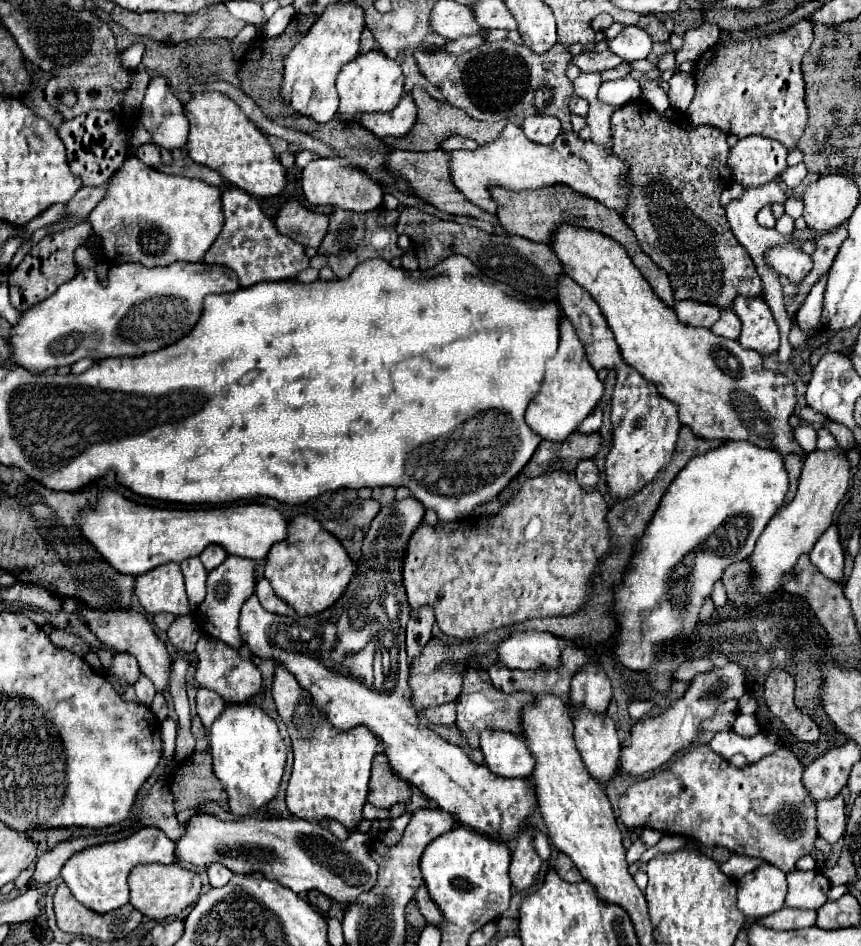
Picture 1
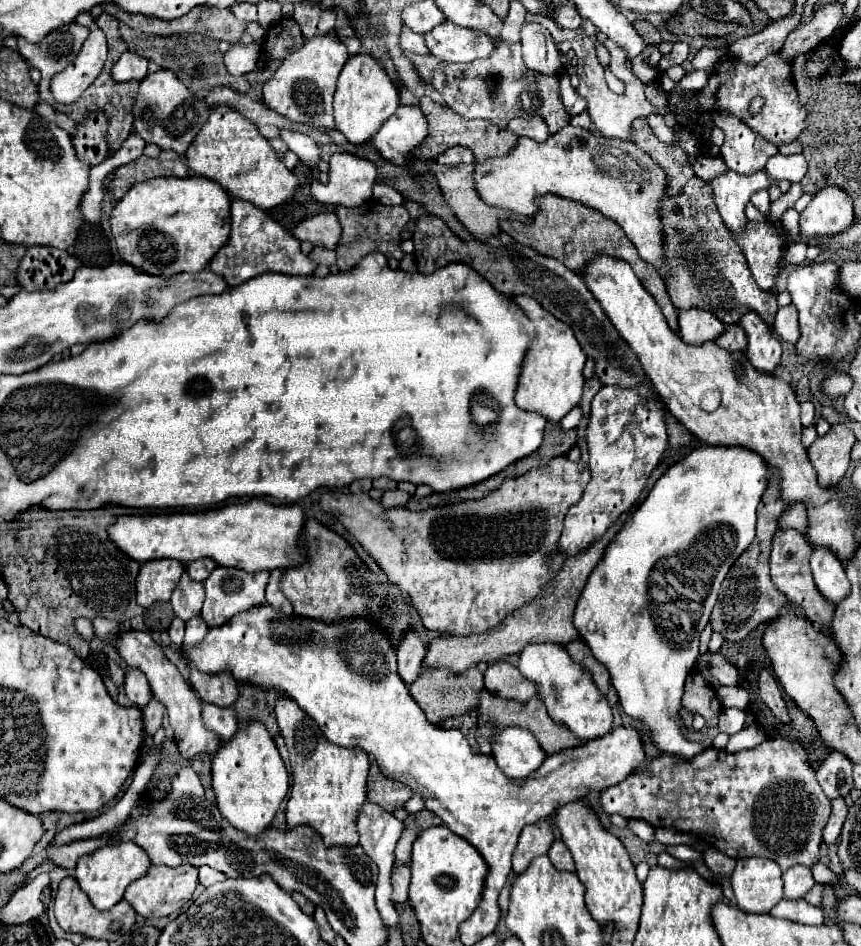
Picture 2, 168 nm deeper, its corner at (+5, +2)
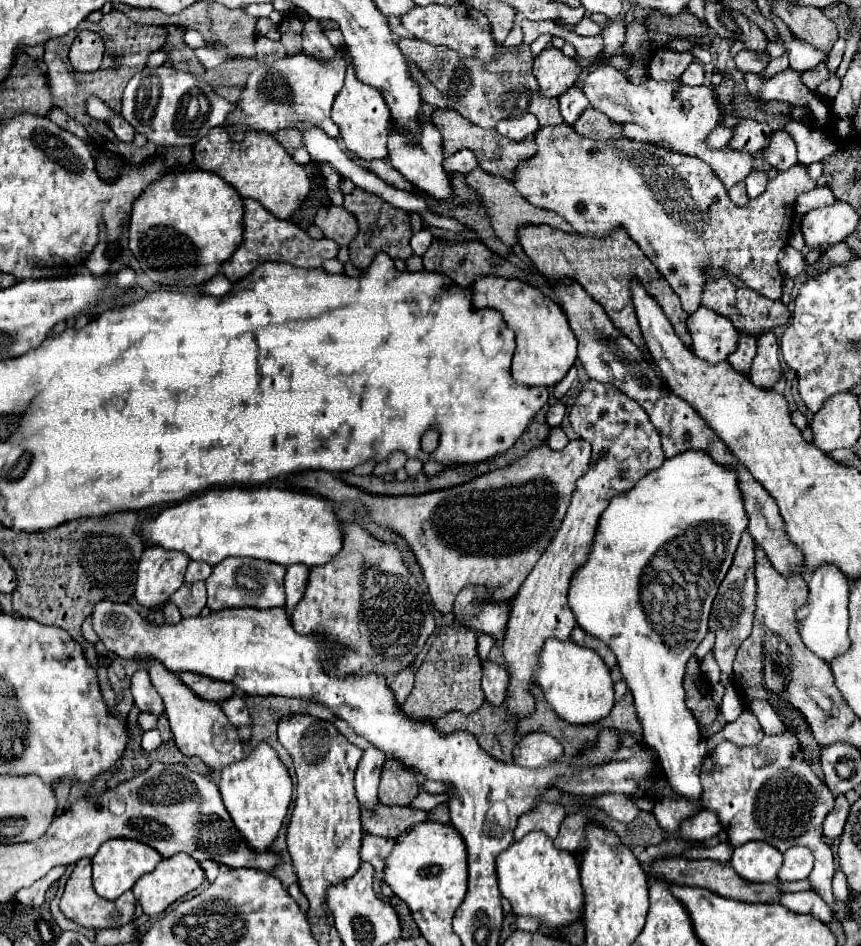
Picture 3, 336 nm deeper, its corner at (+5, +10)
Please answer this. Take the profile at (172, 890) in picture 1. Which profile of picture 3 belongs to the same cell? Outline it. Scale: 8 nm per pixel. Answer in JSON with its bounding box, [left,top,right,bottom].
[133,854,205,916]

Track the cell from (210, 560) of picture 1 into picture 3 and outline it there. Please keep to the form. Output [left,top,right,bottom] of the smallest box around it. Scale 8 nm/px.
[185,560,213,584]

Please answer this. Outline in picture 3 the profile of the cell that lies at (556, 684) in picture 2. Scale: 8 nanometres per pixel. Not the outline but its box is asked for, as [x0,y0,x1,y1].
[535,640,613,724]

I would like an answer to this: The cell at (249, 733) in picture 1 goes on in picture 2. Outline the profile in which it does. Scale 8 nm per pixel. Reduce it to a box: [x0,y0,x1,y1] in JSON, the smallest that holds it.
[213,722,289,836]

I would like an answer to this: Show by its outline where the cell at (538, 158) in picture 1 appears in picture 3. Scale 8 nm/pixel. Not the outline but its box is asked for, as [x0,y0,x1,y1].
[511,122,817,314]

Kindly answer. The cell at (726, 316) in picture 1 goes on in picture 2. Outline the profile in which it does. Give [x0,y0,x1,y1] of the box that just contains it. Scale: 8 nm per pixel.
[715,326,747,352]

